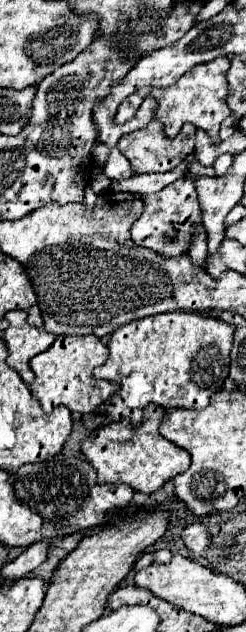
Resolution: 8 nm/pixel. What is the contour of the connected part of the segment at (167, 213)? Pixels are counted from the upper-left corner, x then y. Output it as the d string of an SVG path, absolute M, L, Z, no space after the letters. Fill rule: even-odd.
M184 176L164 190L144 196L144 212L132 226L132 240L138 246L150 248L162 256L180 256L188 252L190 238L194 232L194 226L202 220L202 212L198 206L198 196L194 188L194 180L190 176Z

